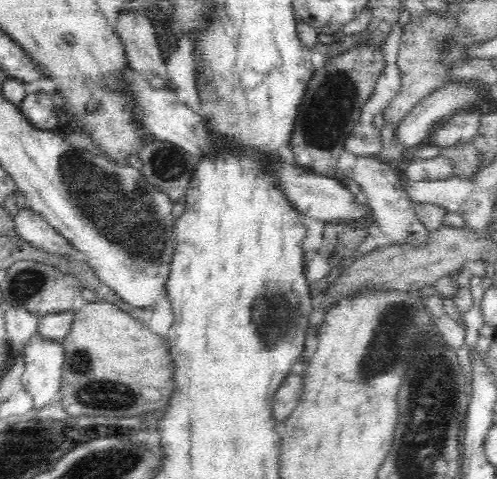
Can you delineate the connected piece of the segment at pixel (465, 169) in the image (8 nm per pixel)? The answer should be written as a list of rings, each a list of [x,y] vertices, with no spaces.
[[[458,144],[458,146],[448,146],[448,148],[435,149],[437,154],[444,155],[451,160],[454,168],[454,177],[464,181],[474,181],[475,176],[481,170],[479,150],[470,144]]]

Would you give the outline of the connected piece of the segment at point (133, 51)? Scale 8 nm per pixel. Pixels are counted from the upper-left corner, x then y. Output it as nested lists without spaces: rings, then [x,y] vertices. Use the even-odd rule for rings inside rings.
[[[134,10],[118,14],[113,26],[124,45],[128,68],[141,73],[154,71],[167,84],[166,64],[156,39],[158,28],[144,14]]]

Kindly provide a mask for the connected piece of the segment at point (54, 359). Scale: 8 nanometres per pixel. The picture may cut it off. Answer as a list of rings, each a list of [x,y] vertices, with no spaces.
[[[37,332],[24,346],[22,355],[24,356],[25,366],[21,375],[22,390],[26,390],[32,396],[34,410],[40,410],[40,408],[48,406],[54,400],[54,396],[59,393],[64,349],[60,342],[44,340]]]

